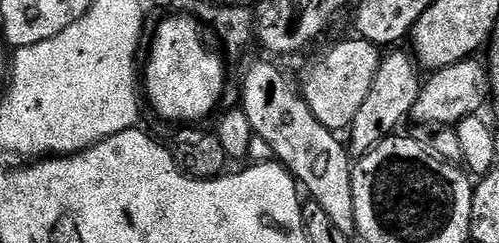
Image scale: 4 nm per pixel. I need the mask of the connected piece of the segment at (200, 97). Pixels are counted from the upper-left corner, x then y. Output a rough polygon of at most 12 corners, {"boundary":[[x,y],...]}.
{"boundary":[[193,16],[159,26],[143,86],[165,120],[195,124],[225,66]]}

